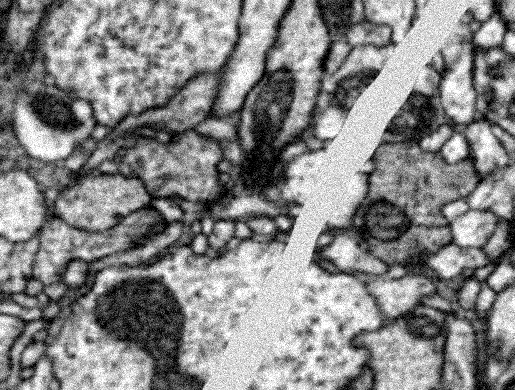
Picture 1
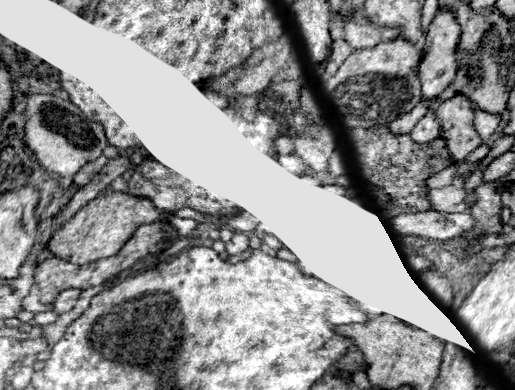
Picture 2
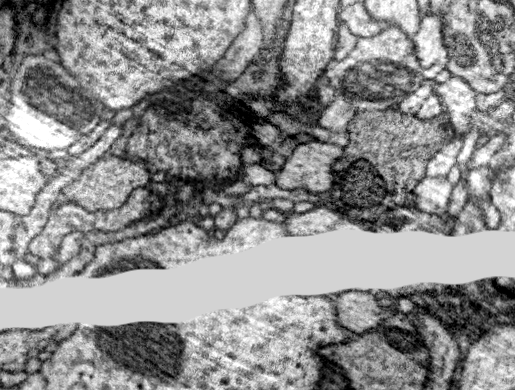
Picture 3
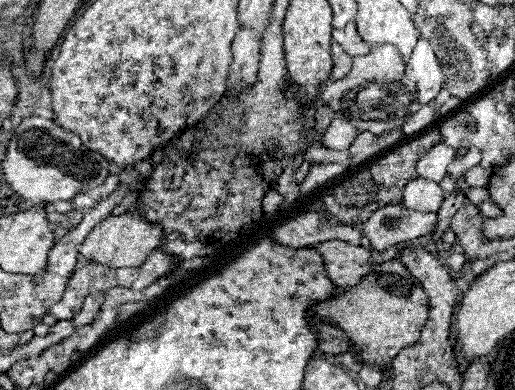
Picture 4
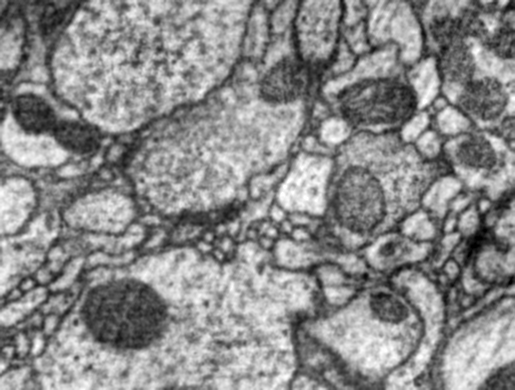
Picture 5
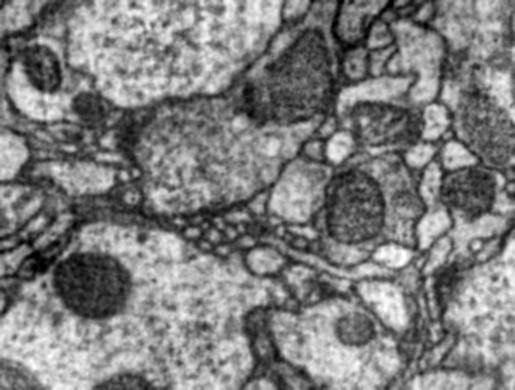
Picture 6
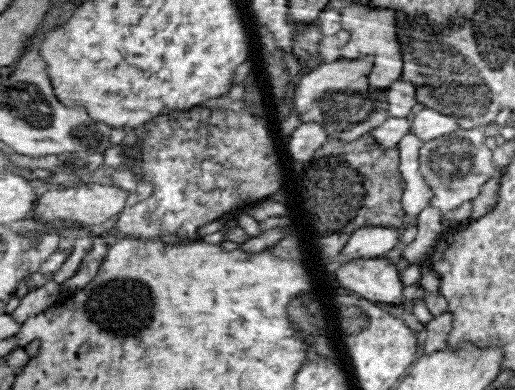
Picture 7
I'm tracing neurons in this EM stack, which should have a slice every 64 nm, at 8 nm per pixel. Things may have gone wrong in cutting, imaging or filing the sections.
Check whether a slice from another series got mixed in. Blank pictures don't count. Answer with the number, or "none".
none

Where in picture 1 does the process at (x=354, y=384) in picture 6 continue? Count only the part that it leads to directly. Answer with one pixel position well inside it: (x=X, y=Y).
(x=408, y=358)

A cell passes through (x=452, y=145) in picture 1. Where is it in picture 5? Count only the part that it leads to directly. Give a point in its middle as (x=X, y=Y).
(x=430, y=144)

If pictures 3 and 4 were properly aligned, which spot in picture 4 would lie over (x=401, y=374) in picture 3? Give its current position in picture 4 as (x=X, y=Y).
(x=405, y=321)

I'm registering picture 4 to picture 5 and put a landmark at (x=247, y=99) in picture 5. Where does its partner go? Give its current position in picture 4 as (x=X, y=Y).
(x=247, y=113)

